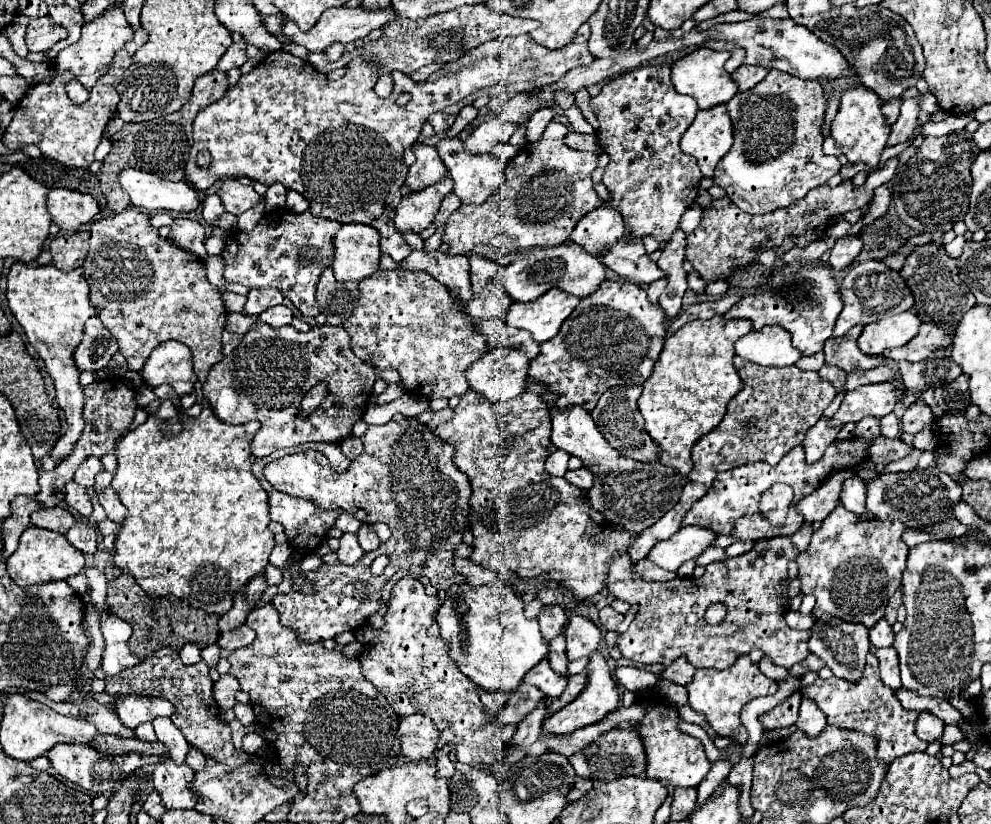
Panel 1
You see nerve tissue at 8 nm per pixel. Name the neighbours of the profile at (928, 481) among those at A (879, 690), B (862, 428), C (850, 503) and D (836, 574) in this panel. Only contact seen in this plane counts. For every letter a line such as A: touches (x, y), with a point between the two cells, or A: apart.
A: apart
B: apart
C: touches (865, 497)
D: touches (891, 518)

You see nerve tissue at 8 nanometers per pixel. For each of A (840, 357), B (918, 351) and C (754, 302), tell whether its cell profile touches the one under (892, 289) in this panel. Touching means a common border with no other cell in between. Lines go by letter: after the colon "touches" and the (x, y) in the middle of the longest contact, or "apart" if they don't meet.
A: touches (847, 330)
B: apart
C: touches (840, 311)

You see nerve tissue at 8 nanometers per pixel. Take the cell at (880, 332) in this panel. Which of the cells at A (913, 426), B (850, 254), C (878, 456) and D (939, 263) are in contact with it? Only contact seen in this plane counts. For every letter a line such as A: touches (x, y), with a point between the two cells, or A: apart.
A: apart
B: apart
C: apart
D: touches (917, 315)

